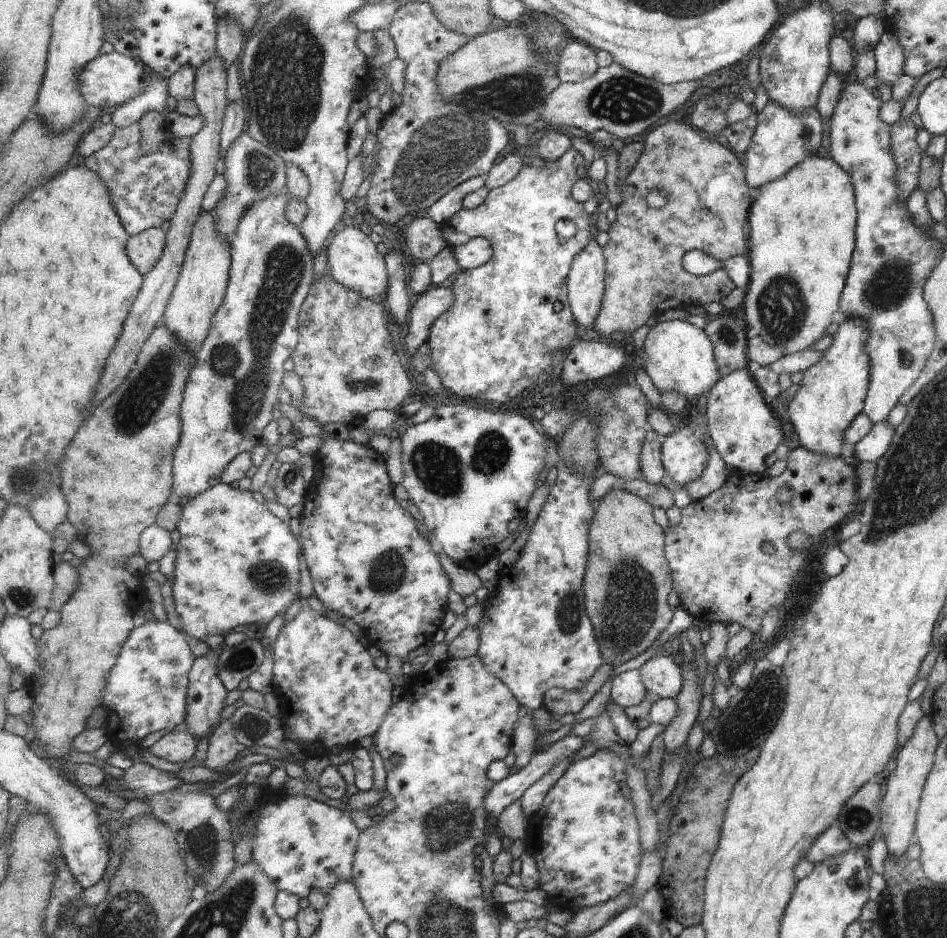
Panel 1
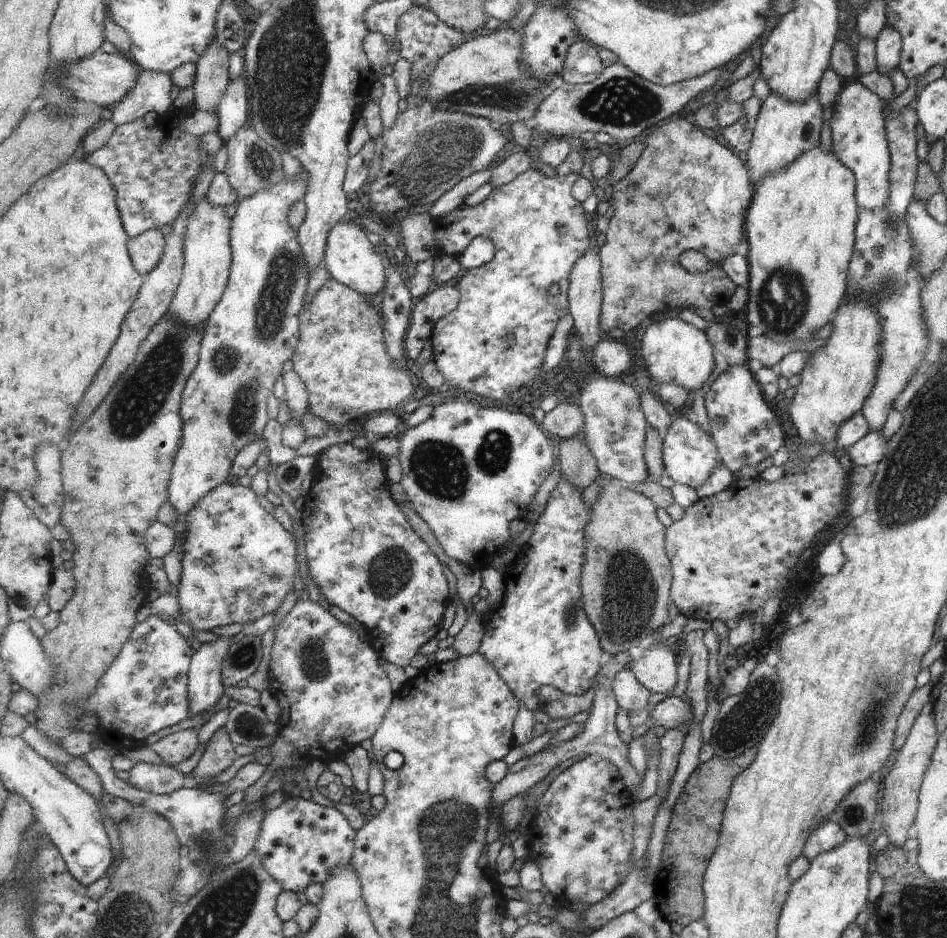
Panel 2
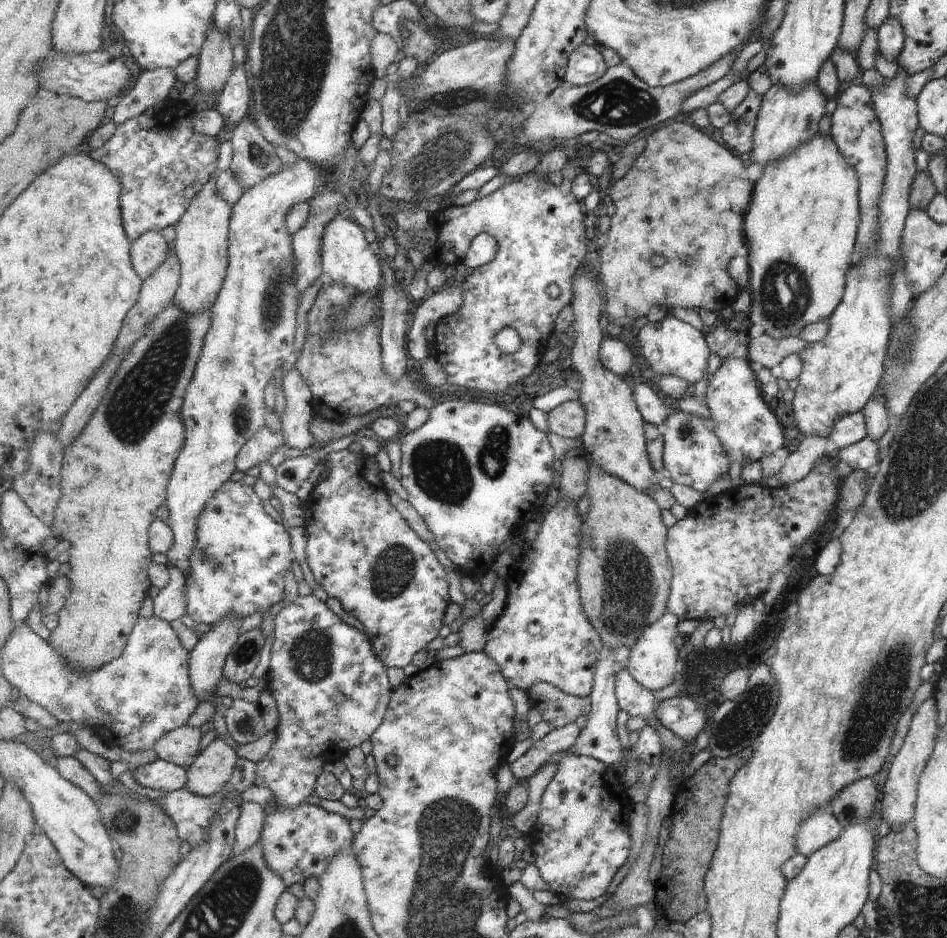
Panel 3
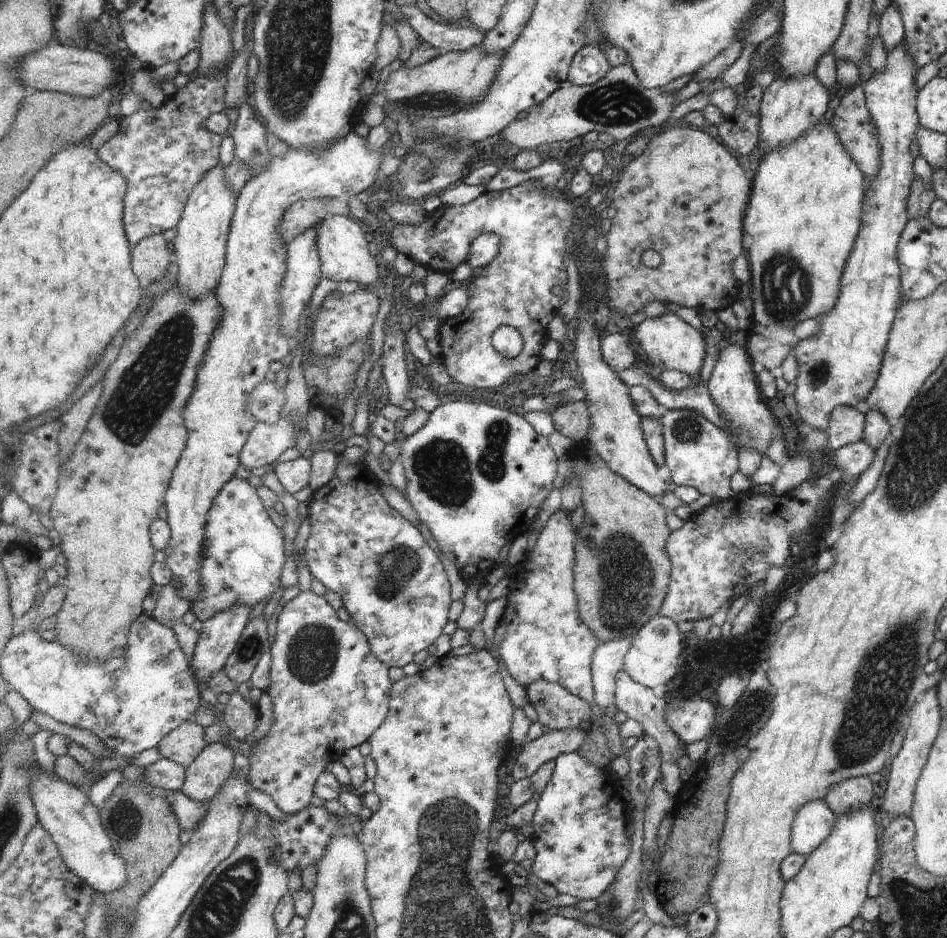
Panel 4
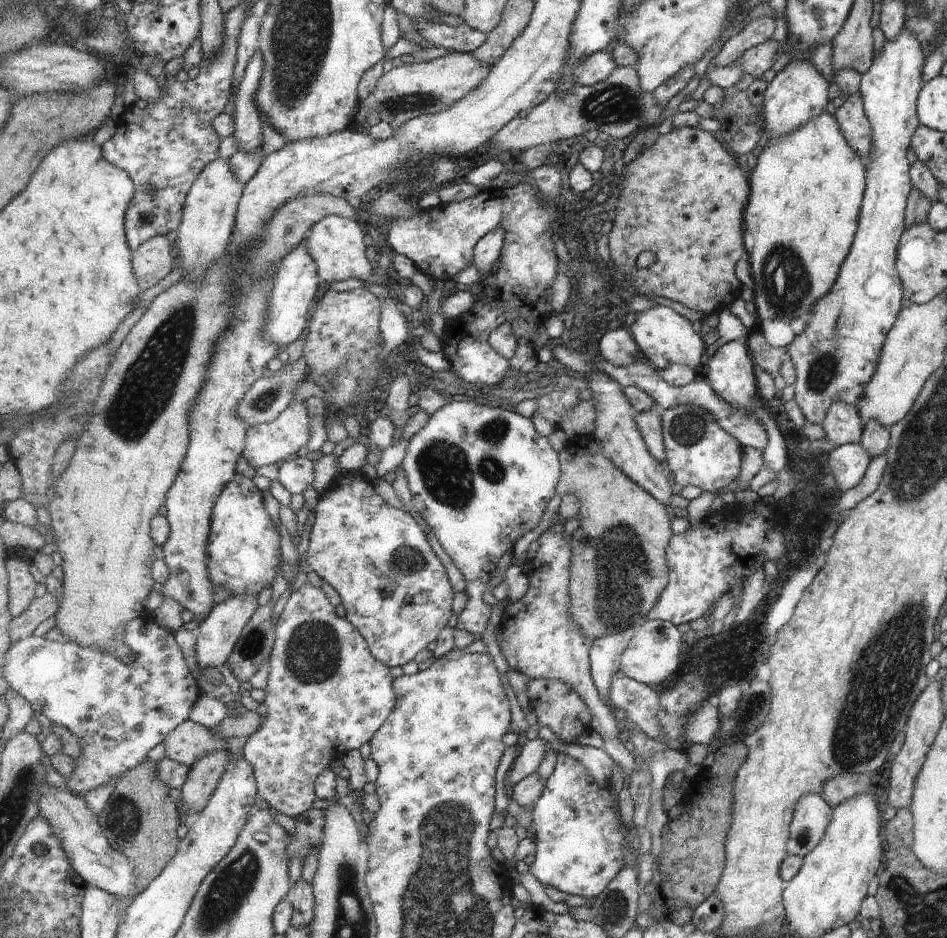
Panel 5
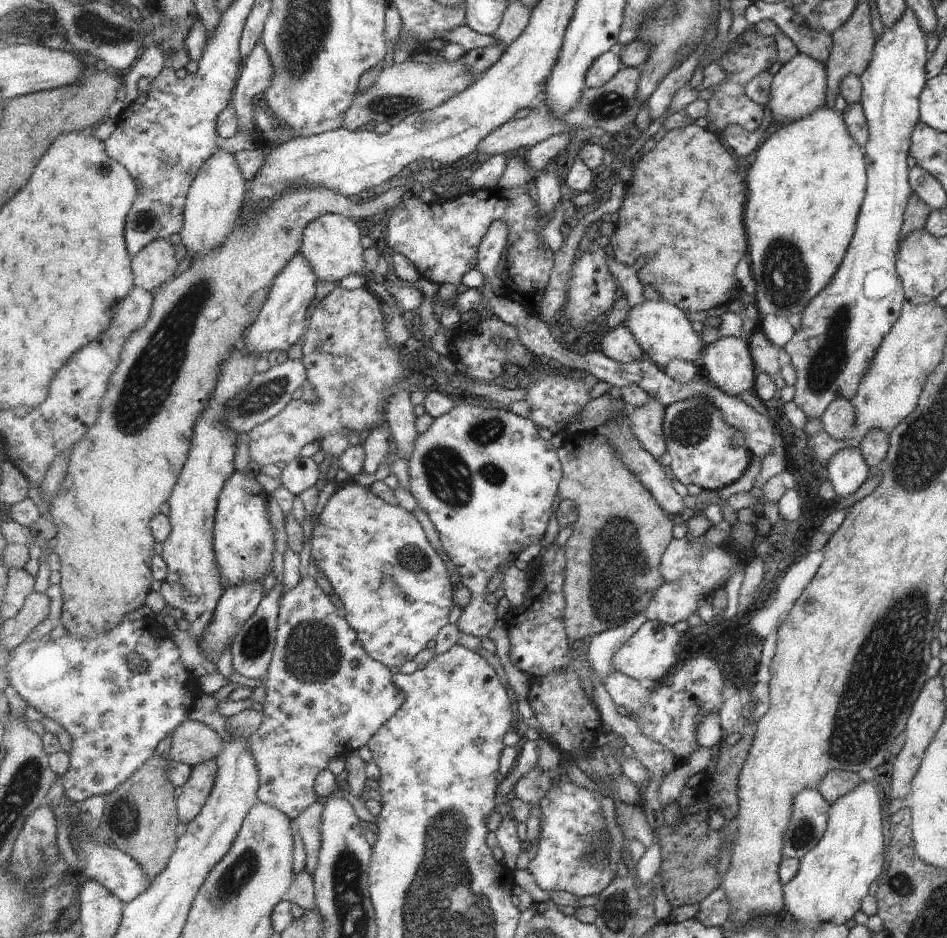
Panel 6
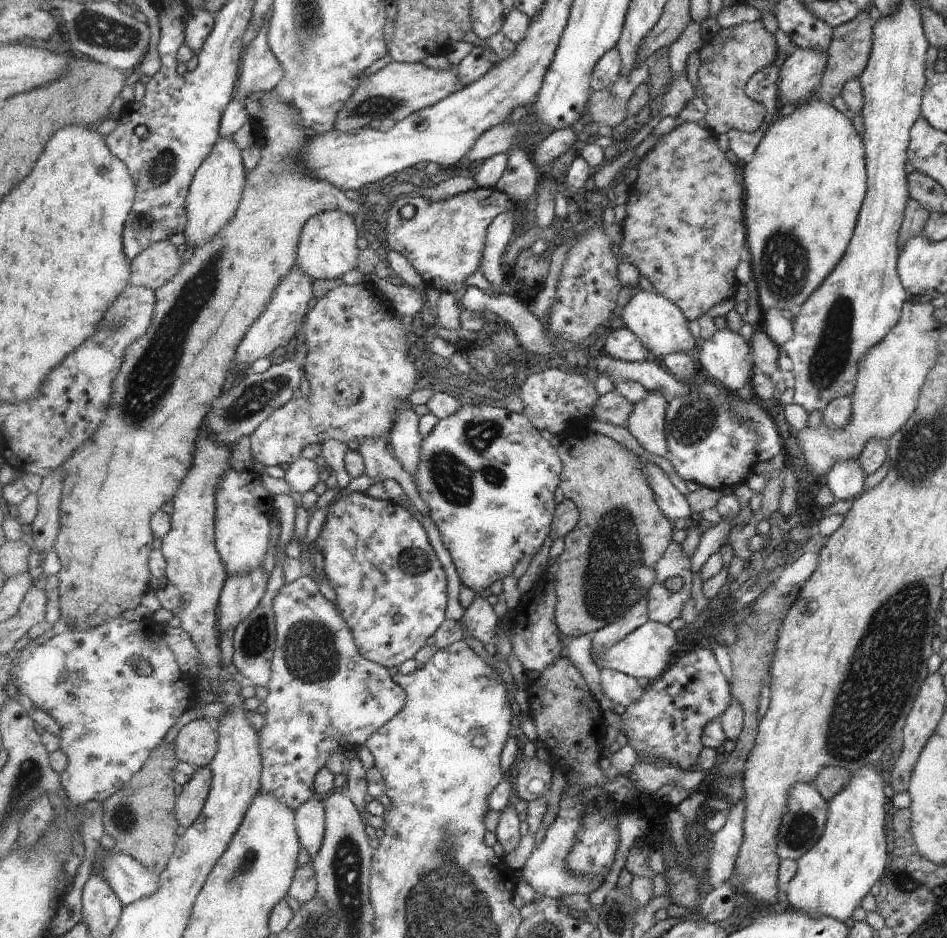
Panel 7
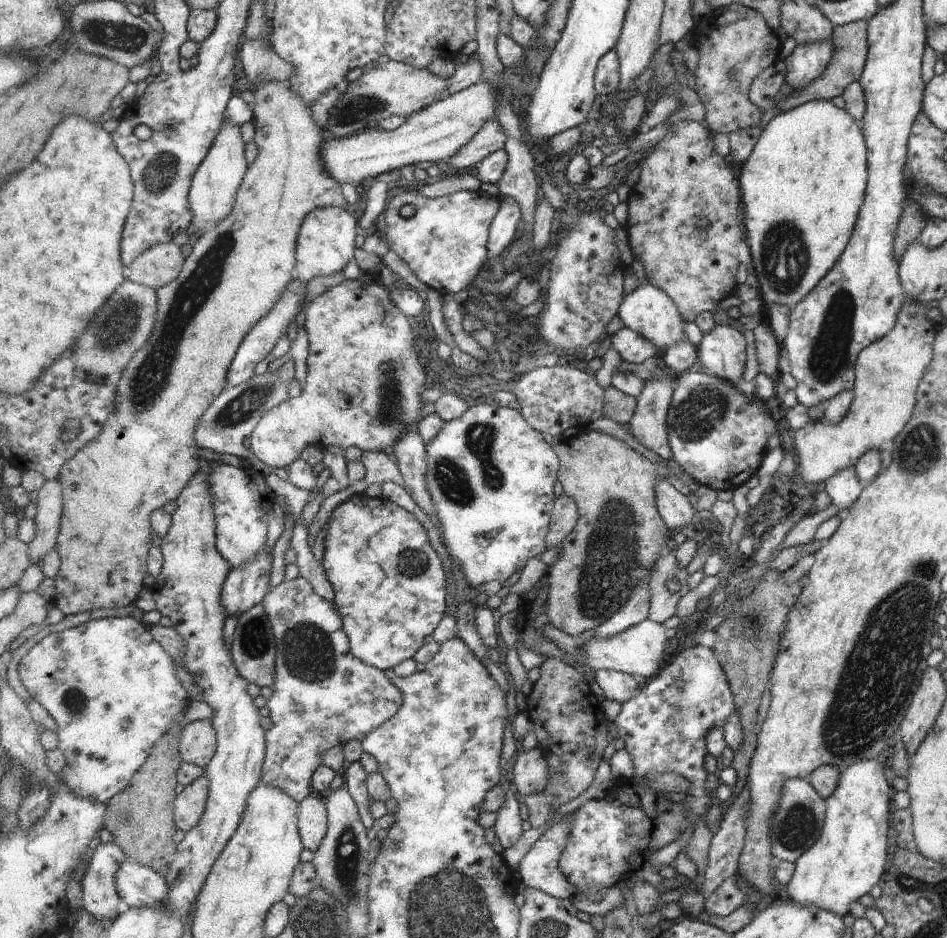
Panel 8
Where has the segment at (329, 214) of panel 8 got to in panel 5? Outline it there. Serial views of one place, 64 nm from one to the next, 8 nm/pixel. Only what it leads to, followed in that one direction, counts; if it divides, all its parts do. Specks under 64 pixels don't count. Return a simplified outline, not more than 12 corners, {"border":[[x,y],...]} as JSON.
{"border":[[331,215],[306,243],[322,282],[377,281],[356,219]]}

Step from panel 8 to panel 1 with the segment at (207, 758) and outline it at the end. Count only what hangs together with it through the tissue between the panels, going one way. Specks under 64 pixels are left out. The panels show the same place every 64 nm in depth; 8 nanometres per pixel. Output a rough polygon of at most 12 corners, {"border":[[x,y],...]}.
{"border":[[187,730],[171,731],[150,748],[163,760],[193,760],[198,739]]}

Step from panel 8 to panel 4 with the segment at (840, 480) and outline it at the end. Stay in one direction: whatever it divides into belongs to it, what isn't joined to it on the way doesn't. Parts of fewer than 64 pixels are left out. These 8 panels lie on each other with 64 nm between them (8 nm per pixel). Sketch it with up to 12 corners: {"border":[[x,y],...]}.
{"border":[[863,440],[832,451],[832,462],[846,478],[873,462],[874,450]]}

